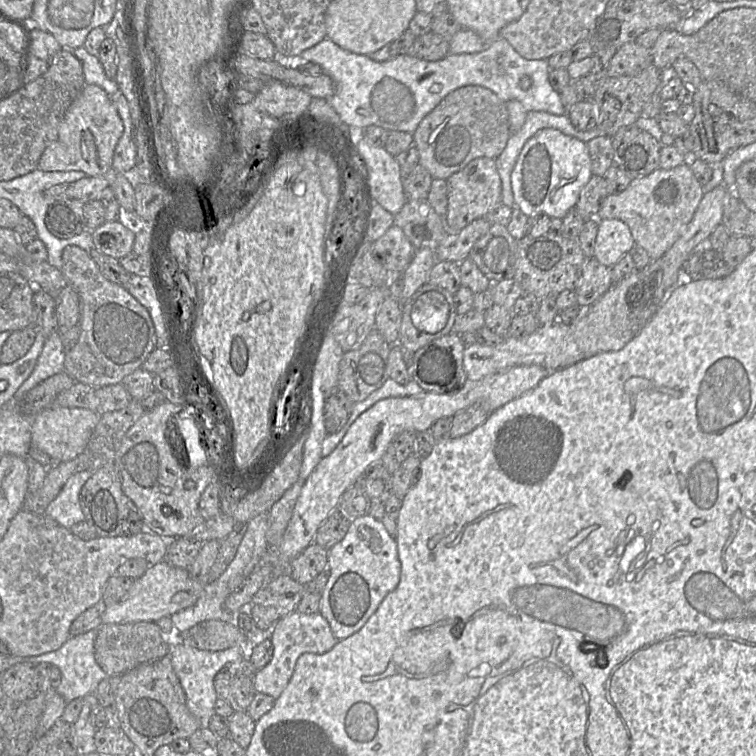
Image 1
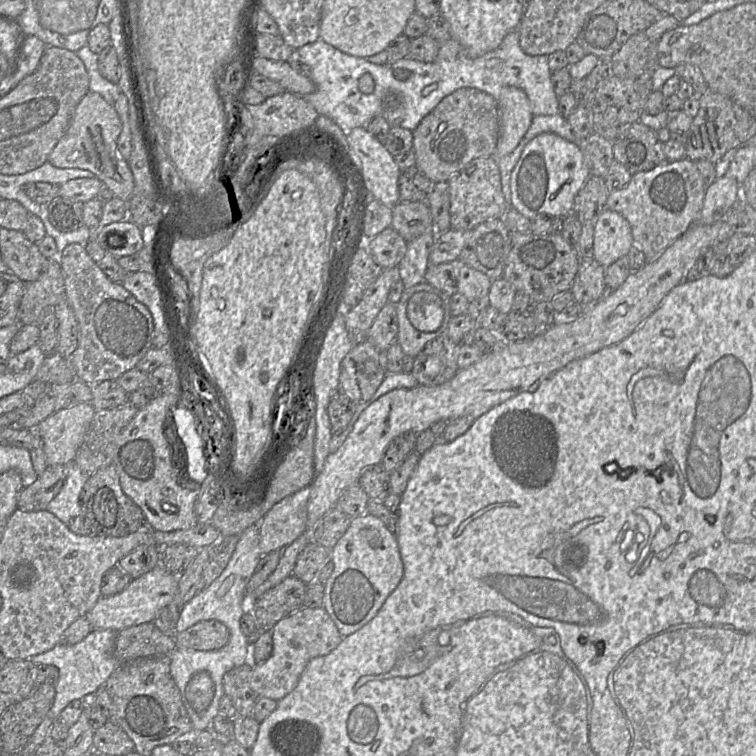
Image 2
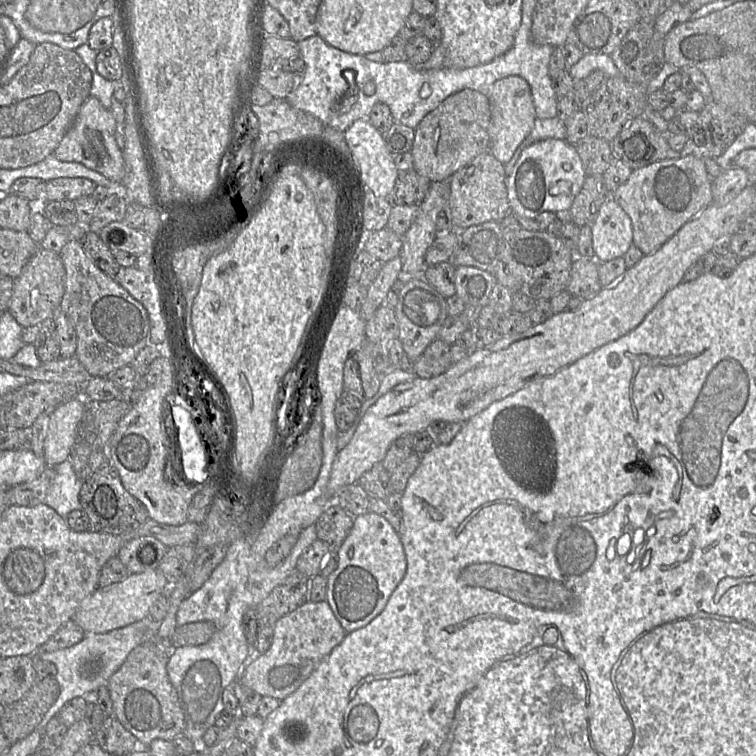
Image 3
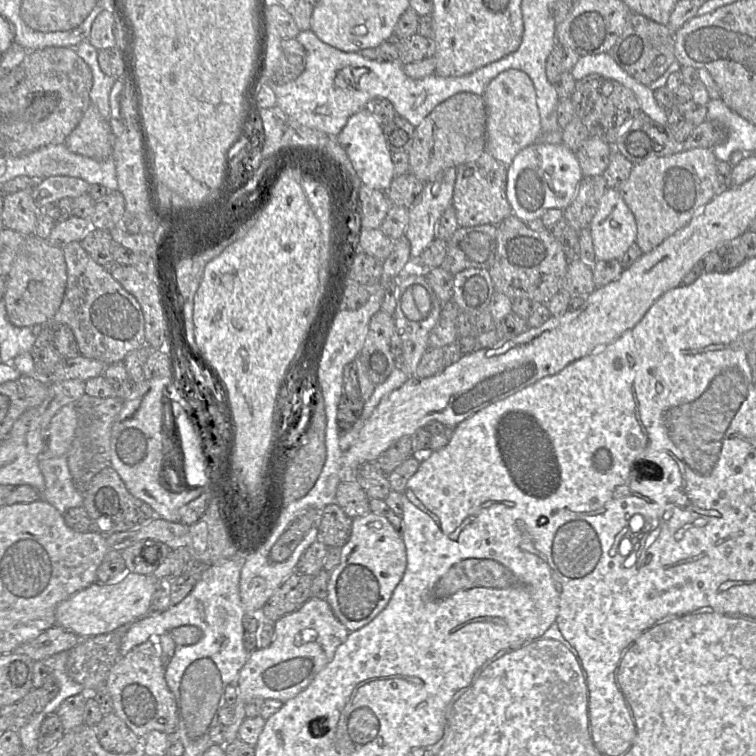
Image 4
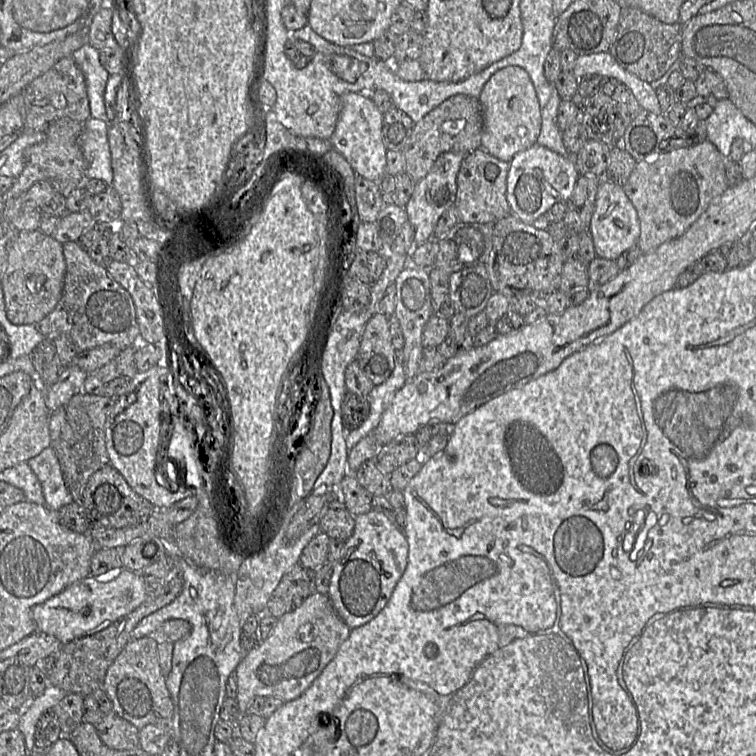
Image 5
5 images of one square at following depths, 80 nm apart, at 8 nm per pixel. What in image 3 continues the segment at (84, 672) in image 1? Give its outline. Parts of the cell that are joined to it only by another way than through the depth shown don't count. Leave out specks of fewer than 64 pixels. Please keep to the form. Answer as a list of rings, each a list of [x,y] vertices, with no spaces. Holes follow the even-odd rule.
[[[147,617],[141,621],[107,633],[85,633],[85,636],[79,643],[69,648],[60,649],[54,652],[35,652],[32,656],[38,656],[42,661],[51,662],[56,666],[57,674],[55,678],[60,687],[60,693],[56,702],[47,711],[36,730],[43,733],[47,723],[53,717],[58,717],[62,707],[71,699],[93,695],[100,687],[106,686],[110,677],[123,664],[129,653],[135,647],[143,643],[144,634],[147,631],[158,631],[159,626],[160,623]],[[96,657],[102,659],[103,670],[96,678],[86,678],[84,676],[84,665]]]

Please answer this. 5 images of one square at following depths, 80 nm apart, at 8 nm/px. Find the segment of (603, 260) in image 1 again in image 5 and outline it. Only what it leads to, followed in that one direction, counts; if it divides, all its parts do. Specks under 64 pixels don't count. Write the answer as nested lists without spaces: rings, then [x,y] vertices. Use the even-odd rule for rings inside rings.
[[[604,177],[601,179],[589,231],[592,235],[596,257],[616,260],[623,252],[638,244],[640,237],[638,214],[626,195],[623,186],[615,184]]]

